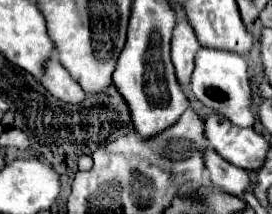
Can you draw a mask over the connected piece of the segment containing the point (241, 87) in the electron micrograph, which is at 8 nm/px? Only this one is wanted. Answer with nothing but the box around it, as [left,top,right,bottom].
[190,47,256,127]

